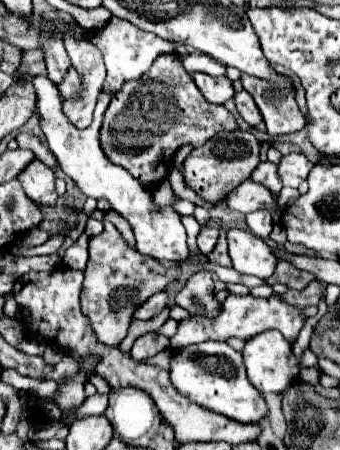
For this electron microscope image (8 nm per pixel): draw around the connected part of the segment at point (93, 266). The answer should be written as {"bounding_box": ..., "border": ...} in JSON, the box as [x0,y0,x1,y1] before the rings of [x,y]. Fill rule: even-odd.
{"bounding_box":[80,222,180,346],"border":[[[104,222],[104,232],[90,238],[90,260],[84,270],[84,286],[80,292],[82,314],[90,320],[90,328],[104,346],[118,346],[128,332],[134,308],[152,294],[162,292],[176,280],[180,268],[164,268],[150,256],[128,248],[114,224]]]}

